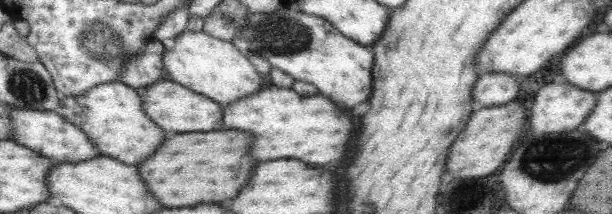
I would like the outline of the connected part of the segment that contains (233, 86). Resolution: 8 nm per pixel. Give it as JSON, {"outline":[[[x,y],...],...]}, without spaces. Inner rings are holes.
{"outline":[[[188,28],[176,37],[175,42],[175,47],[167,50],[168,77],[180,84],[188,84],[188,88],[196,88],[196,92],[204,92],[204,96],[212,96],[224,106],[230,106],[268,86],[269,77],[261,76],[254,62],[232,41],[212,36],[206,30],[198,32]]]}

